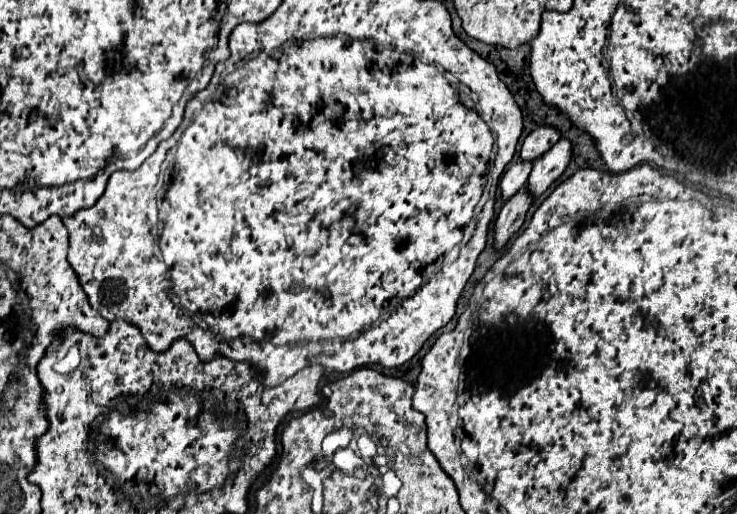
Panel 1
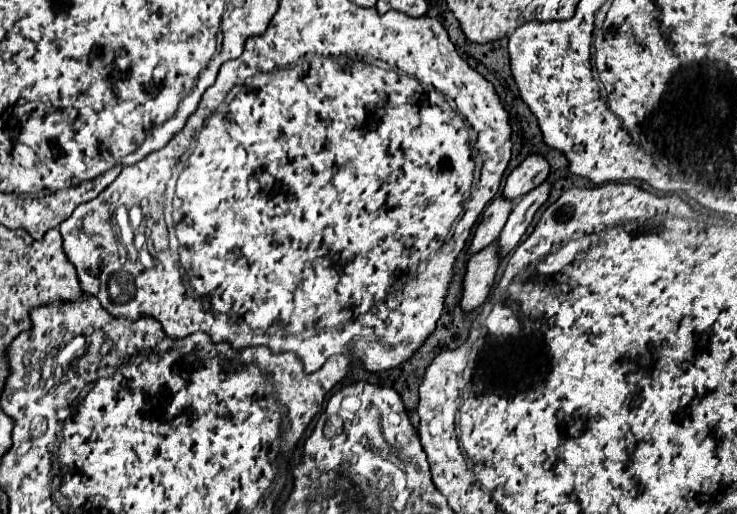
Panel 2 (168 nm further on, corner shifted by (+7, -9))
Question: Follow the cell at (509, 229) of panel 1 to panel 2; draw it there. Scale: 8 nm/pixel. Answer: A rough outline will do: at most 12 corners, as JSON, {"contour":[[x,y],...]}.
{"contour":[[497,244],[471,256],[463,278],[463,312],[487,300]]}

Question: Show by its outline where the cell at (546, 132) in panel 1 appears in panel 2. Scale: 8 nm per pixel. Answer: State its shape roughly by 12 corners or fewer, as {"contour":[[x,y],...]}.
{"contour":[[543,156],[525,158],[507,178],[503,198],[517,200],[549,174]]}

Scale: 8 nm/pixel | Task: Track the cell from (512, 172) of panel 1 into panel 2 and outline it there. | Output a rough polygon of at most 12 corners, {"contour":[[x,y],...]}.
{"contour":[[495,198],[483,212],[467,258],[497,242],[513,204]]}

